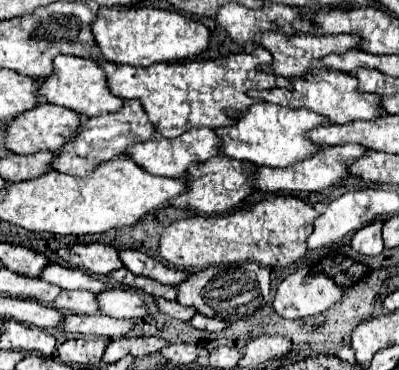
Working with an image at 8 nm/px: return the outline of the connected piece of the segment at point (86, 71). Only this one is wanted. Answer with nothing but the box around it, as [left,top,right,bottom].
[40,56,124,116]

